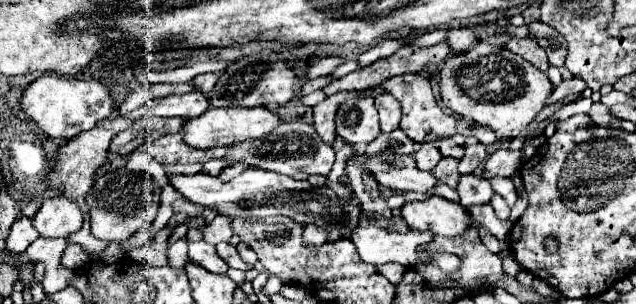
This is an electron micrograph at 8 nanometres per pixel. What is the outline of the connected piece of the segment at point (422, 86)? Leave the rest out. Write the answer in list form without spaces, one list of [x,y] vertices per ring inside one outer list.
[[[409,73],[409,75],[399,75],[399,77],[391,77],[387,79],[381,87],[385,87],[385,91],[389,91],[395,99],[399,99],[401,107],[403,107],[403,119],[401,119],[401,129],[405,131],[405,135],[417,143],[433,143],[437,139],[443,137],[451,137],[451,135],[465,135],[465,137],[475,137],[481,143],[493,143],[493,135],[491,129],[487,127],[479,127],[473,121],[465,121],[463,119],[455,119],[453,115],[443,113],[443,109],[437,105],[433,91],[431,91],[431,79],[429,75],[419,75],[419,73]]]

